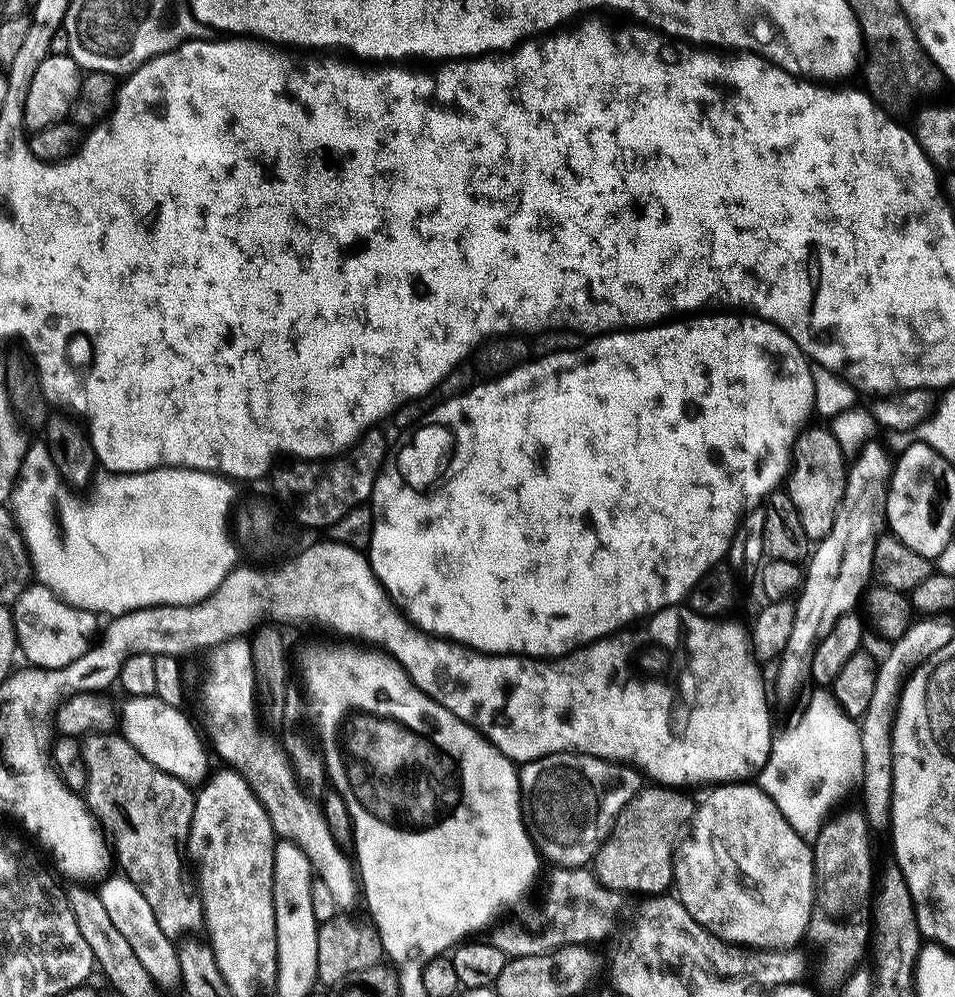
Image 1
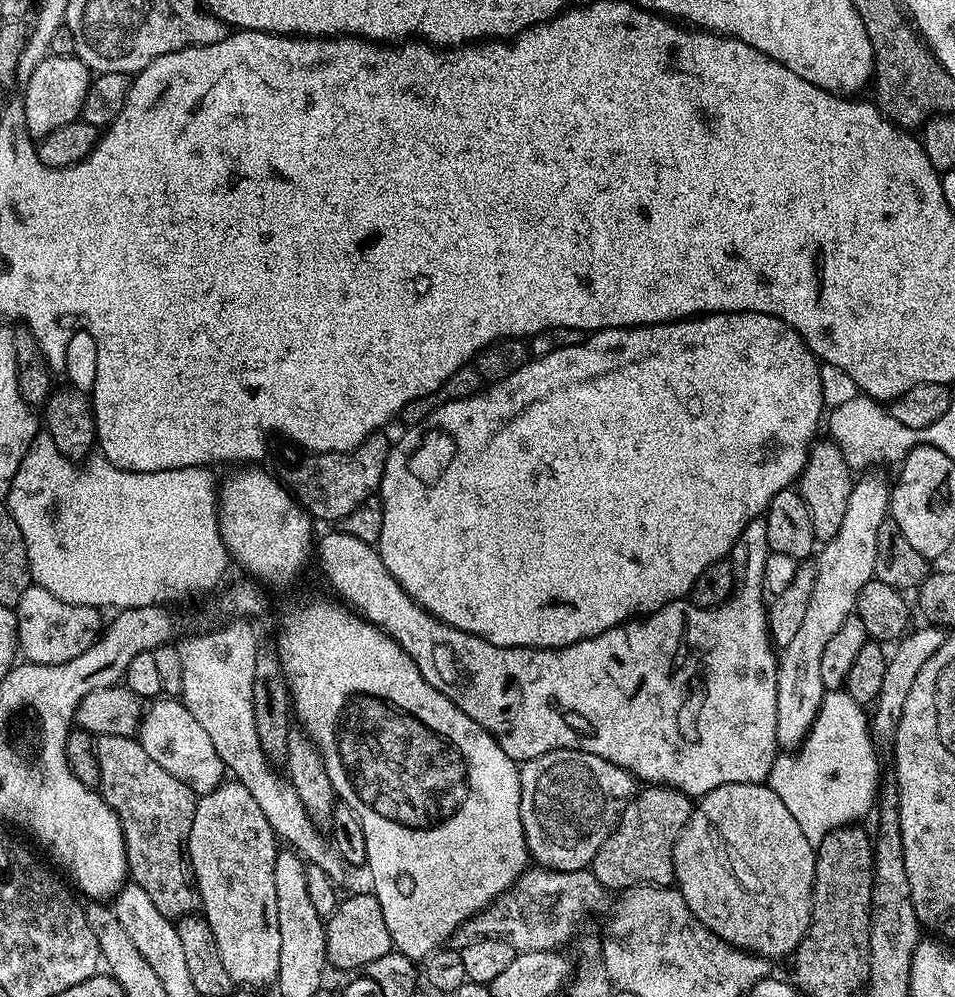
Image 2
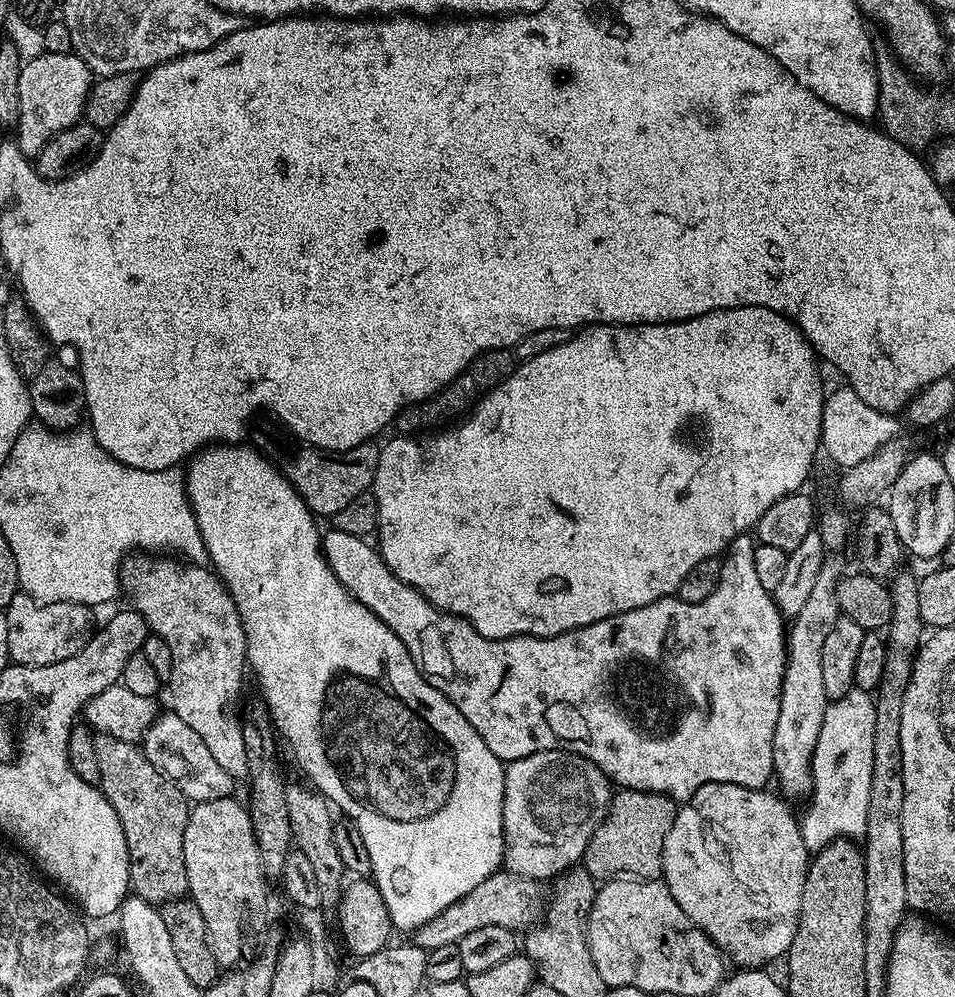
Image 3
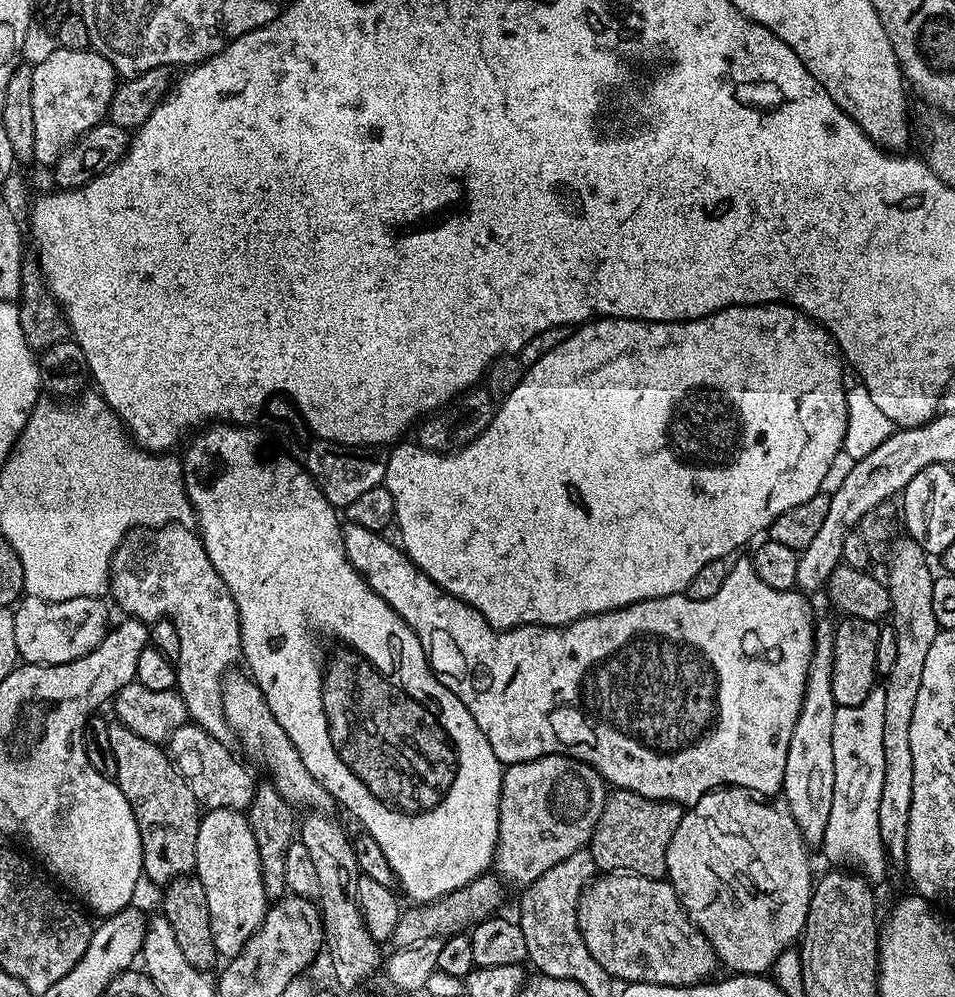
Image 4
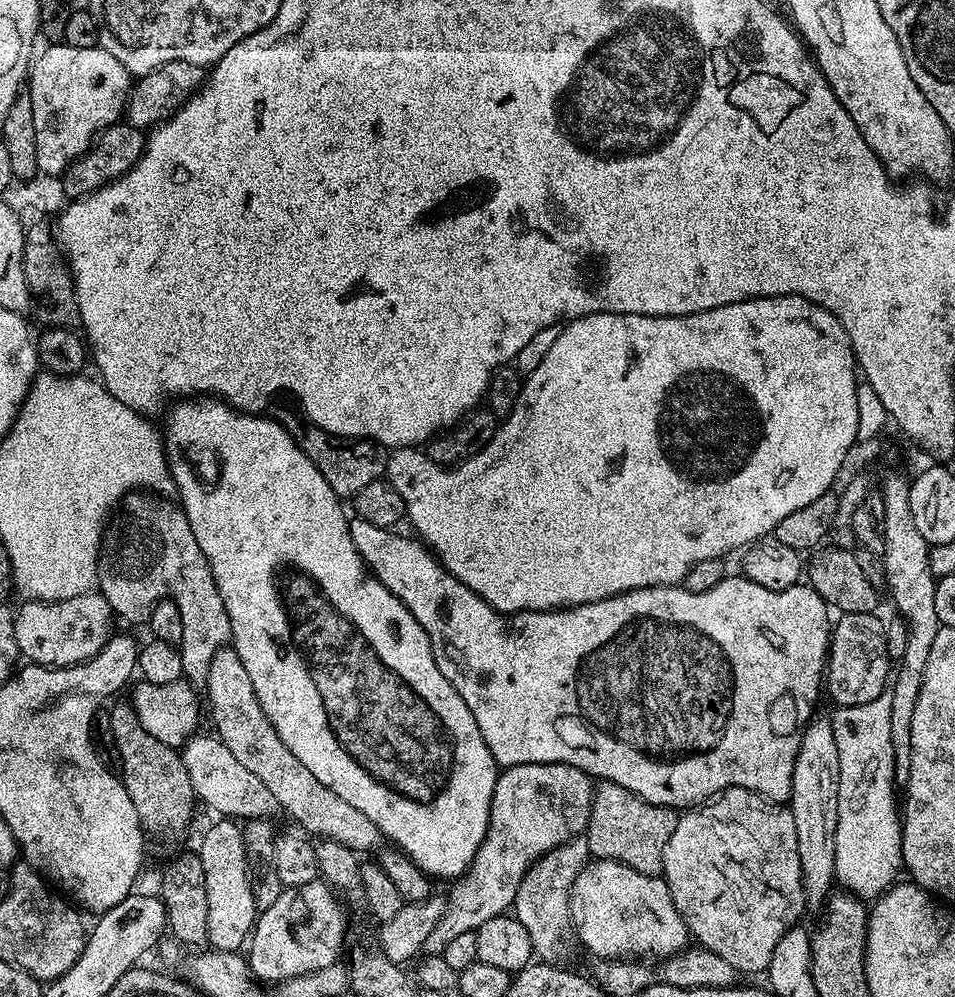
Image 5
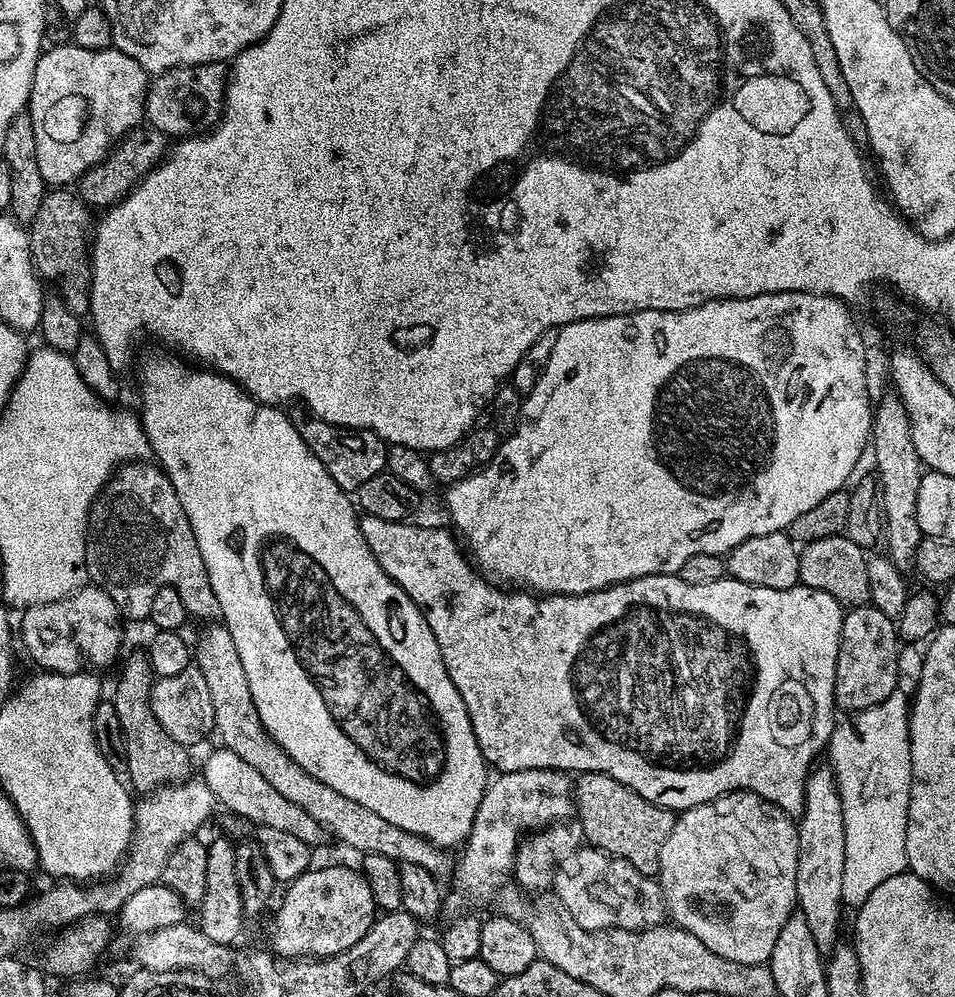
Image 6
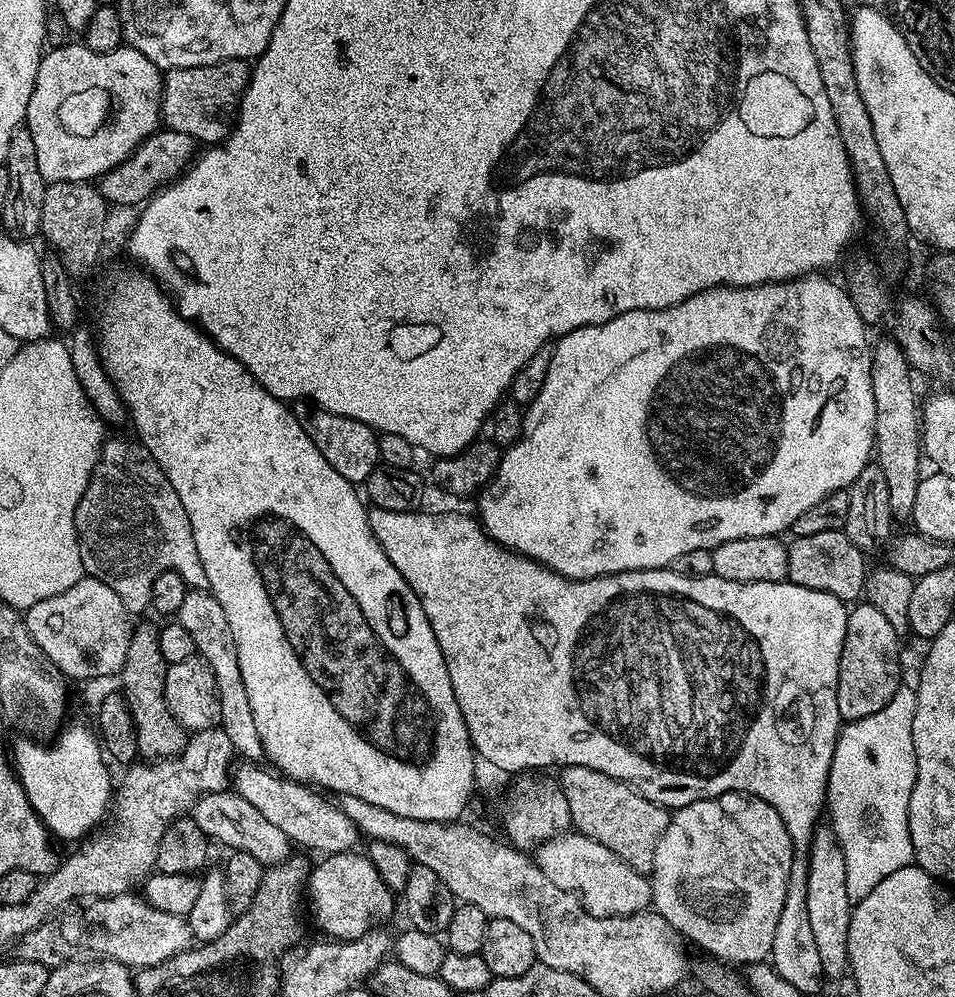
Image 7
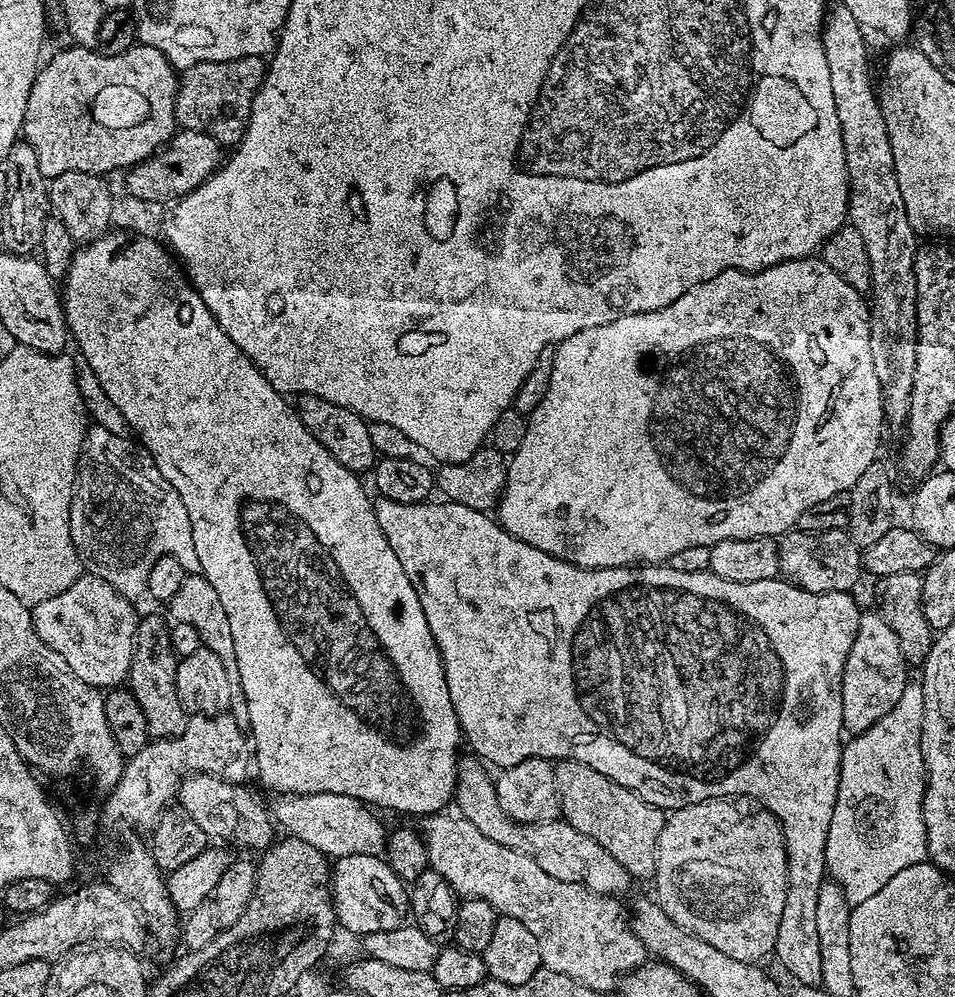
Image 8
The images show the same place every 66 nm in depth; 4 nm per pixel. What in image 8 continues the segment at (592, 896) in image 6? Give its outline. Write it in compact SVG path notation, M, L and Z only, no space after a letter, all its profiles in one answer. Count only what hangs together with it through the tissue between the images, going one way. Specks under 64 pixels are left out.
M475 755L459 761L456 769L456 790L454 804L457 804L459 815L490 838L490 842L498 842L498 846L510 846L514 850L526 853L550 878L558 878L562 882L583 884L597 896L615 897L616 892L624 892L630 885L628 871L618 866L618 861L611 854L606 854L594 838L586 838L586 834L578 834L574 826L567 824L563 818L557 818L539 824L517 824L511 820L498 806L498 794L493 777L488 777L489 769Z

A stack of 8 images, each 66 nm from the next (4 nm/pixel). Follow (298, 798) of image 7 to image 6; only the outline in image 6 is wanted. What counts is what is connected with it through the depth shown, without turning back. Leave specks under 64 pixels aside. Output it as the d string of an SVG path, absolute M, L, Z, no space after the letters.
M217 747L217 752L212 752L208 756L208 761L204 764L202 779L204 785L215 794L217 801L221 805L225 804L230 811L238 816L245 816L248 820L257 820L255 823L260 826L274 826L274 830L286 830L286 834L294 834L294 838L302 838L302 842L308 845L315 845L315 840L322 835L322 829L302 806L294 806L290 798L282 798L254 766L249 766L247 762L242 762L238 754L234 754L228 748Z

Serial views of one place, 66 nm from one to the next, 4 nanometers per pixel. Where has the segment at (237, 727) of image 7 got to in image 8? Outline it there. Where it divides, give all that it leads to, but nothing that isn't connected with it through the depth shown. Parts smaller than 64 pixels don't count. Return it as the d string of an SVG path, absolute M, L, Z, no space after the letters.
M202 574L185 575L182 587L179 588L178 594L174 594L172 600L167 601L166 608L172 611L171 619L175 622L190 622L194 628L198 630L198 638L201 645L210 650L214 650L214 654L218 654L218 658L222 658L222 666L226 666L226 674L230 678L232 685L230 686L230 714L241 724L247 725L248 722L248 704L244 700L244 691L240 688L240 675L238 674L238 662L234 654L234 637L230 634L230 621L226 619L226 610L222 610L222 602L218 598L218 594L214 594L214 586L210 586L210 582Z

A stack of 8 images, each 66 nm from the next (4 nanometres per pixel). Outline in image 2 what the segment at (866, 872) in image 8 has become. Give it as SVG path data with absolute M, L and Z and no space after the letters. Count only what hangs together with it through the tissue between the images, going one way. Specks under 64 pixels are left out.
M844 690L825 691L824 700L802 743L795 750L787 754L777 755L766 781L769 788L786 802L786 810L794 817L794 822L802 826L802 834L812 845L818 845L826 834L835 828L843 828L853 822L860 822L868 811L873 811L874 799L878 794L878 780L876 784L876 755L878 749L872 742L870 716L862 705L848 696Z

